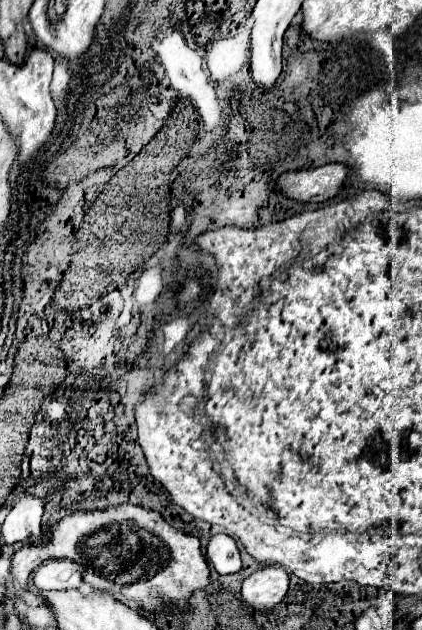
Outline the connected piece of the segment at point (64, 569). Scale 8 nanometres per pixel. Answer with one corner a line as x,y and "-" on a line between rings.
57,559
57,561
47,561
39,565
31,581
39,591
63,591
63,589
77,589
81,583
81,573
83,569
69,561
69,559

